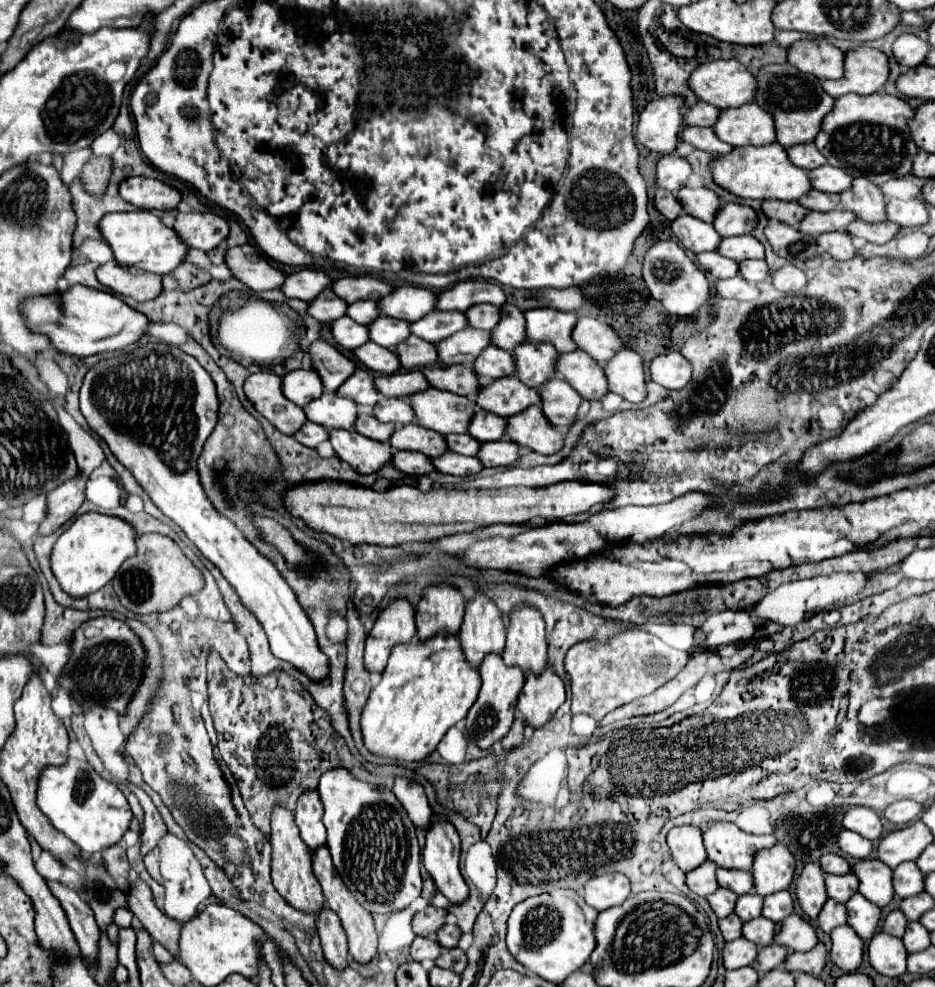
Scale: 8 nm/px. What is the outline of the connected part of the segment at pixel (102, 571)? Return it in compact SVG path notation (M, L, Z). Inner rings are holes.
M83 513L79 515L69 529L57 539L51 551L51 569L71 597L85 597L99 591L103 585L111 583L121 563L137 553L135 545L137 533L131 523L121 517L103 515L103 513Z

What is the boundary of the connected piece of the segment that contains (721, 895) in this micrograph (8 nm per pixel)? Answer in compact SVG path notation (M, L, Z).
M717 889L715 893L711 893L707 897L707 901L709 901L711 909L715 911L715 915L723 919L723 917L733 913L733 905L737 901L737 895L733 891L729 891L729 889Z

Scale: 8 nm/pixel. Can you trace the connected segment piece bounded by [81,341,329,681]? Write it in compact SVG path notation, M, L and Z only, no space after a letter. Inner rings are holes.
M153 341L137 347L131 345L123 351L111 353L109 357L105 357L87 371L81 387L81 413L85 415L89 427L109 445L111 453L135 475L135 479L147 491L153 503L185 531L185 535L195 543L195 547L203 553L203 557L207 557L211 563L219 567L223 577L239 593L243 605L249 607L263 625L273 655L293 663L313 681L323 681L329 671L327 657L319 651L313 625L305 617L301 605L297 603L295 593L279 575L275 565L267 557L263 557L227 517L219 515L213 509L211 501L207 499L199 483L197 457L201 453L205 439L211 435L217 423L217 409L219 409L219 399L215 393L215 383L211 375L197 363L197 359L183 353L179 347Z

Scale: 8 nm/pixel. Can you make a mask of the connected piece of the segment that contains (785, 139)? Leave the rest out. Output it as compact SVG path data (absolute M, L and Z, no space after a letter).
M765 65L763 69L757 71L757 103L767 109L775 117L775 127L777 127L777 141L783 147L799 145L799 143L811 143L819 129L821 121L833 111L835 99L829 97L821 81L813 75L797 71L793 65Z

